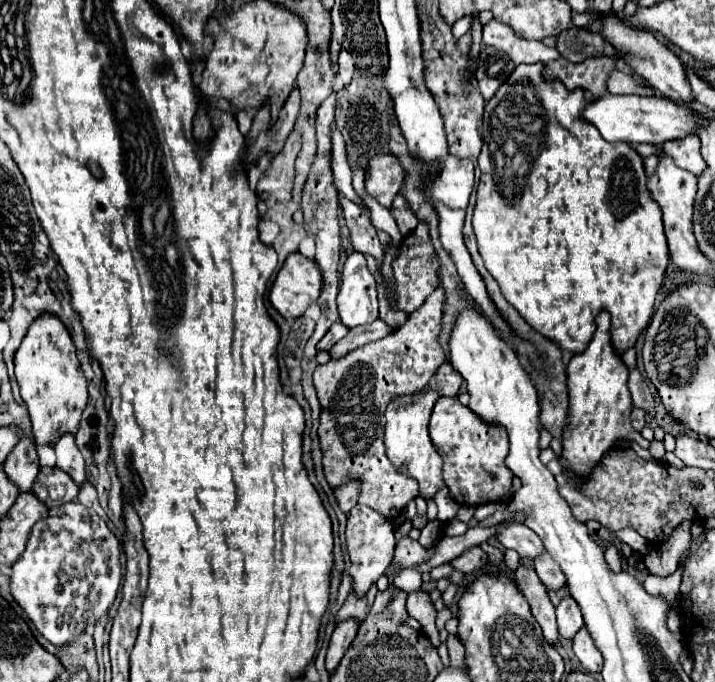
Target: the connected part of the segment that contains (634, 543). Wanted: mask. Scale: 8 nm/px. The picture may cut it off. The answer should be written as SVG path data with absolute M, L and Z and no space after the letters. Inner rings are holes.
M624 528L623 530L614 532L614 534L620 541L629 545L633 551L646 555L651 549L651 543L631 528Z

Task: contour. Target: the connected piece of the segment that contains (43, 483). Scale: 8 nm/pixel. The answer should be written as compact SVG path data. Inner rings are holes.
M53 466L39 470L39 476L31 492L49 508L57 508L59 504L67 504L77 498L79 484L75 484L75 480L67 476L67 472Z

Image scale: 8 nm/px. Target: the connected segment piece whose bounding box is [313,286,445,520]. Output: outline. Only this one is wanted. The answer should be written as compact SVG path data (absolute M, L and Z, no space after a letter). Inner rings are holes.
M439 286L419 310L409 314L401 328L395 328L383 340L351 350L349 356L317 366L313 374L313 384L323 406L319 438L323 450L323 468L331 488L337 488L359 476L363 490L359 504L377 510L389 520L401 516L401 510L407 506L407 502L419 494L419 484L415 484L411 476L403 476L403 472L399 472L399 468L387 460L383 444L383 412L391 398L419 392L443 364L445 352L437 342L441 330L441 310L443 288Z

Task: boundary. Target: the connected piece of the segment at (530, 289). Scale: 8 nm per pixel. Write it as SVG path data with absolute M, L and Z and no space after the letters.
M519 64L511 72L509 80L505 80L505 84L501 84L497 94L485 104L485 114L483 114L485 144L479 154L481 178L477 186L477 206L473 214L473 230L477 236L479 252L483 256L485 268L497 280L507 302L513 304L519 310L519 314L537 332L555 340L561 348L571 350L573 354L583 352L595 332L595 316L601 310L607 310L613 318L613 346L617 352L623 352L635 344L637 336L647 326L653 310L653 302L663 284L663 274L669 262L659 204L655 204L655 200L649 194L643 158L639 156L639 152L633 150L631 144L607 144L607 140L603 140L603 136L599 136L599 132L591 128L591 124L585 124L585 120L579 120L579 112L583 112L583 108L587 108L587 104L591 104L593 98L587 98L587 92L583 92L583 88L575 88L575 92L567 92L567 88L559 84L559 80L543 80L545 68L547 68L545 64Z

